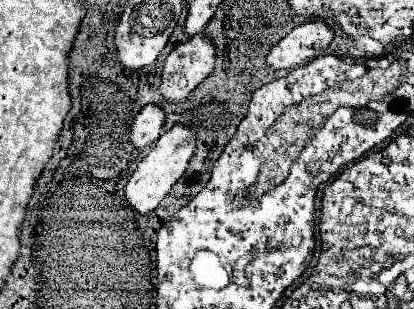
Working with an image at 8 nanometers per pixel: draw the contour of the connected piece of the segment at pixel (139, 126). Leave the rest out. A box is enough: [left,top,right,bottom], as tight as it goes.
[131,104,163,150]

